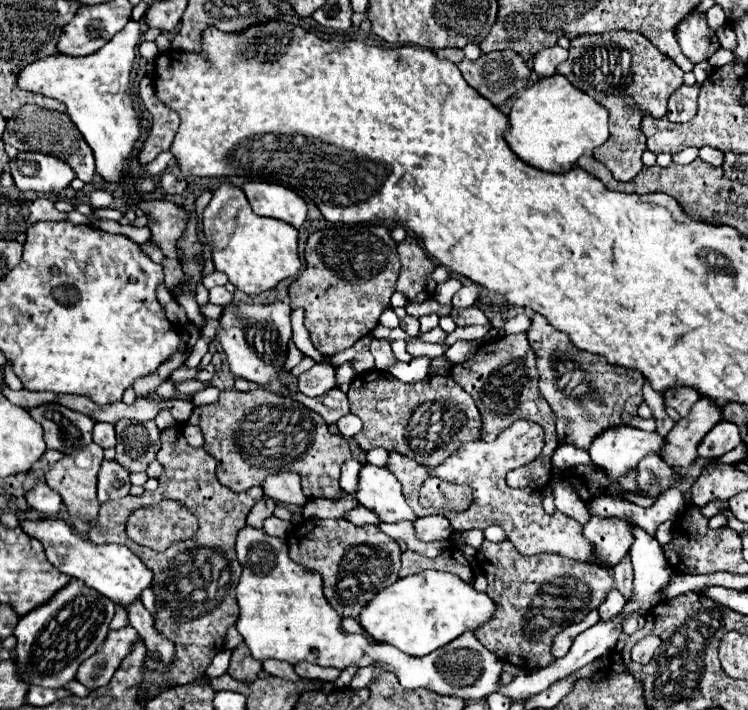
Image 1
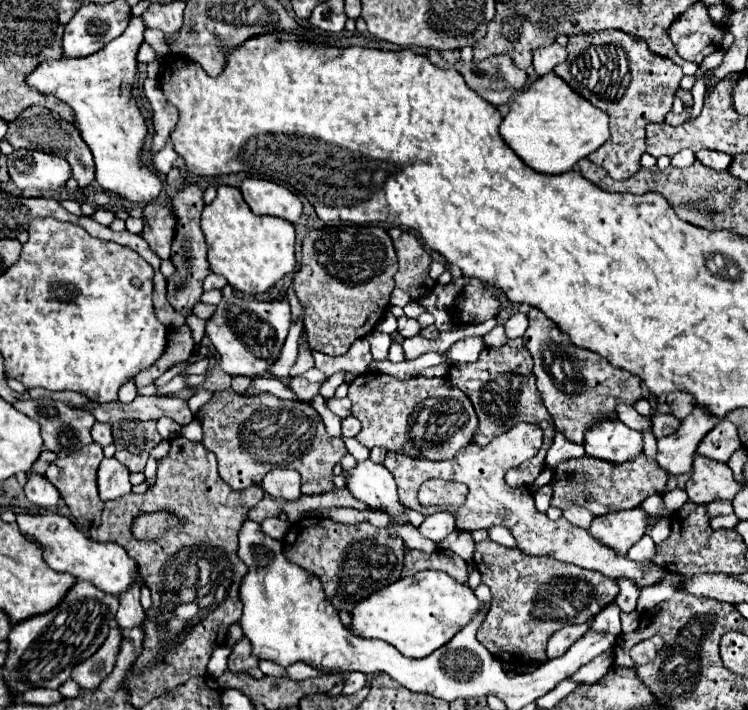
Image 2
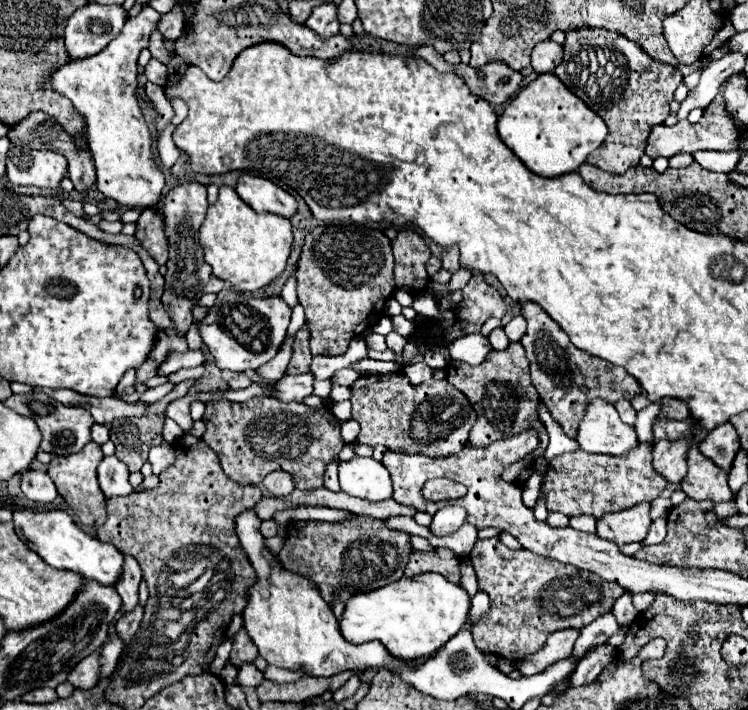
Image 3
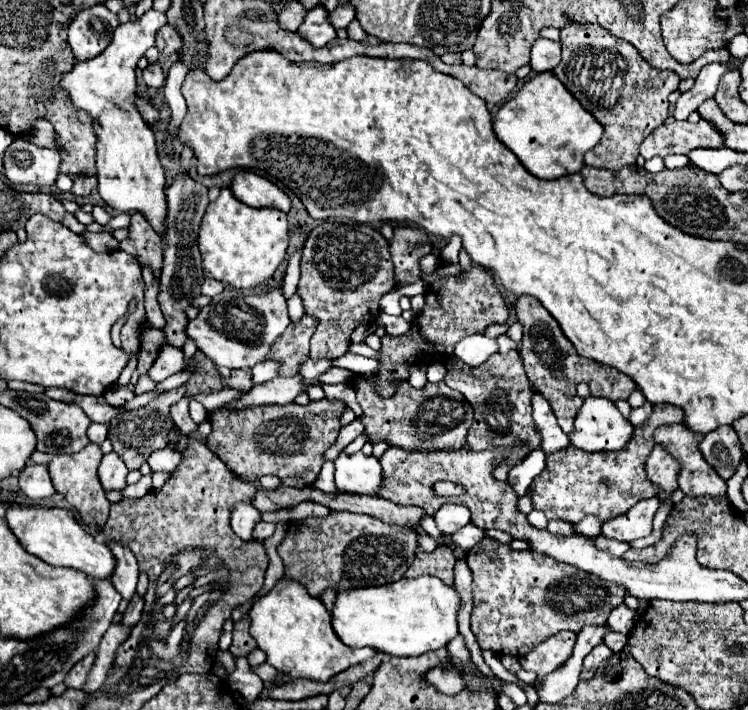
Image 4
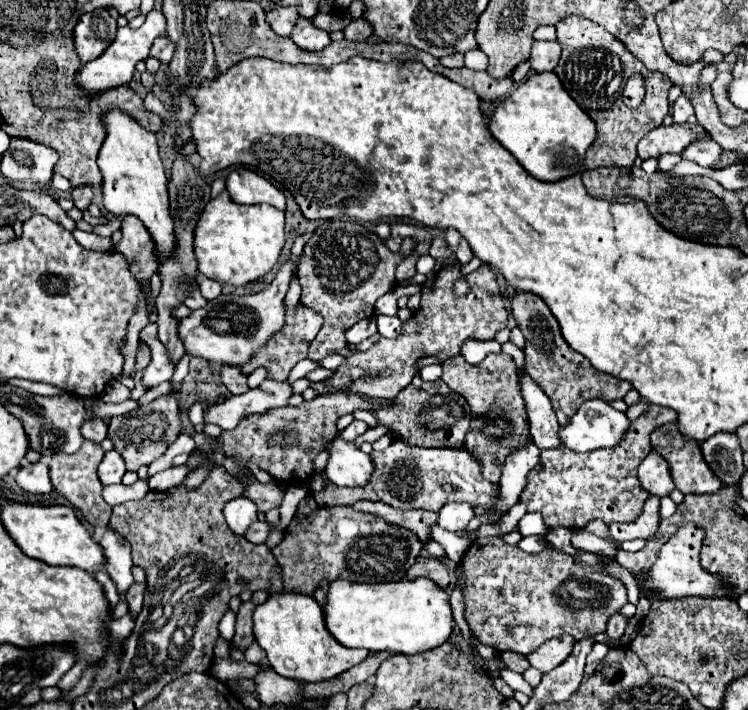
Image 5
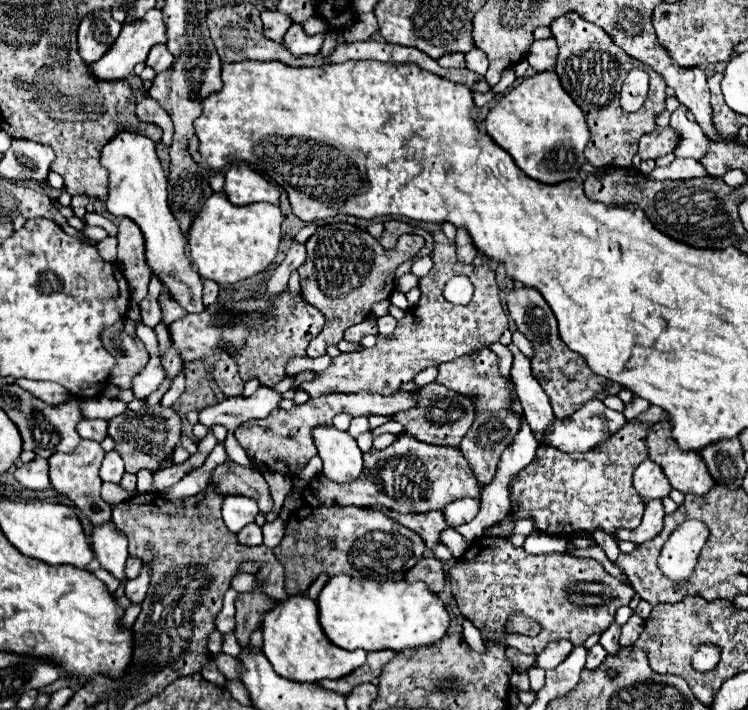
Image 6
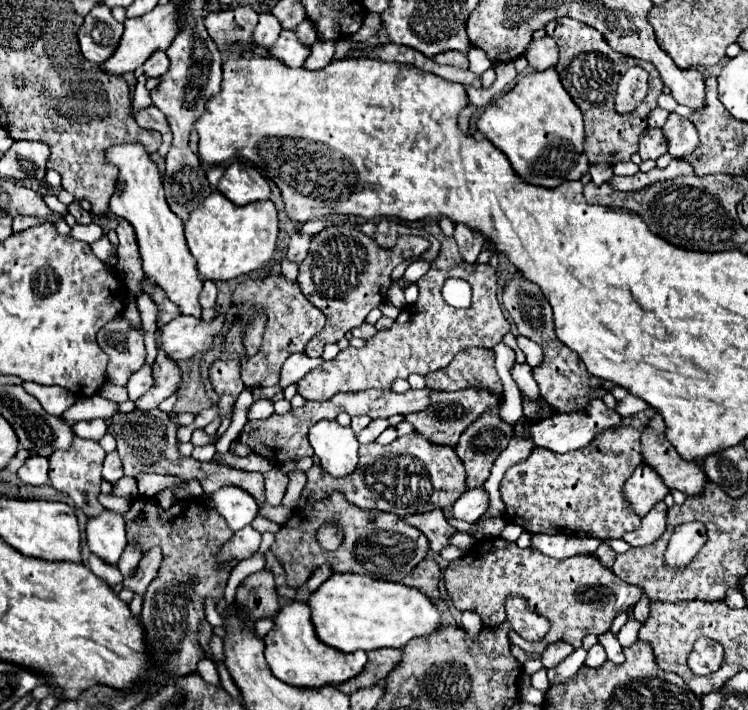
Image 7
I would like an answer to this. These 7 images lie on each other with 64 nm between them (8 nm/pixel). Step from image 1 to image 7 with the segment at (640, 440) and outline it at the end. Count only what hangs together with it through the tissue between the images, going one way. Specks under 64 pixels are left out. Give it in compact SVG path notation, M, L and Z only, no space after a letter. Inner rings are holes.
M596 398L596 400L590 400L584 410L576 410L570 414L554 414L554 416L538 422L538 424L534 422L530 426L530 434L532 434L536 446L564 454L564 452L586 448L598 434L602 434L608 428L620 426L620 422L622 422L622 416L618 412L606 408L606 404L600 398Z

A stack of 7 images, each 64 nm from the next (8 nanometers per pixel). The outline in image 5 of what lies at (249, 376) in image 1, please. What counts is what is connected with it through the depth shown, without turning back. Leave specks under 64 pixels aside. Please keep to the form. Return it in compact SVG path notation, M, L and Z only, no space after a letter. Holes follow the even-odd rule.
M292 262L280 266L276 278L266 288L266 292L240 296L240 294L222 294L216 300L210 300L204 308L194 310L188 318L180 320L180 338L186 346L186 352L192 356L206 358L222 366L242 366L252 360L252 356L262 350L268 340L284 328L284 296L292 280Z

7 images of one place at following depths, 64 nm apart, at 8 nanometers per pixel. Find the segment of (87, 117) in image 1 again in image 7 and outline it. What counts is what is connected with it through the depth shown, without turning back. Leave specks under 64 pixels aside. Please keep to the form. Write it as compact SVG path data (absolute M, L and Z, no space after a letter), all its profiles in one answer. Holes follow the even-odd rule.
M172 4L156 6L154 10L150 10L148 14L140 16L140 18L126 20L124 22L124 34L120 38L120 44L118 44L116 52L100 68L106 74L112 74L112 76L122 76L126 72L132 72L138 66L142 66L152 52L166 50L172 44L172 40L176 36L176 30L180 30L180 22L178 22L178 10ZM138 142L110 146L106 150L106 160L118 168L116 190L110 198L108 208L110 212L114 212L120 218L126 218L134 226L146 278L152 278L166 292L166 296L182 310L182 314L200 316L202 306L198 302L198 296L202 292L202 280L196 270L196 260L192 258L186 246L184 224L176 214L172 214L172 210L166 204L162 174L156 162L150 158L144 144Z

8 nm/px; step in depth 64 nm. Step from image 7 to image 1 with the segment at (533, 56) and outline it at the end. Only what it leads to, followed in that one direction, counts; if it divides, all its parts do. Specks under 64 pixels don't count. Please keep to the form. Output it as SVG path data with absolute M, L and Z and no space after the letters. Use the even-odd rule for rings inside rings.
M560 46L544 48L534 56L534 72L540 78L548 78L548 76L556 74L556 66L562 64L566 58L568 58L568 50L560 48Z

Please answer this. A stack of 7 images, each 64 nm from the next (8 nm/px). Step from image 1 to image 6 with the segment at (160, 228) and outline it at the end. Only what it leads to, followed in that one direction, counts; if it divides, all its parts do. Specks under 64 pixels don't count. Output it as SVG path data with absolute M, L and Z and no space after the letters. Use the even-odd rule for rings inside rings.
M122 218L118 224L118 264L132 286L132 300L140 304L148 294L152 270L146 262L144 234L130 218Z

